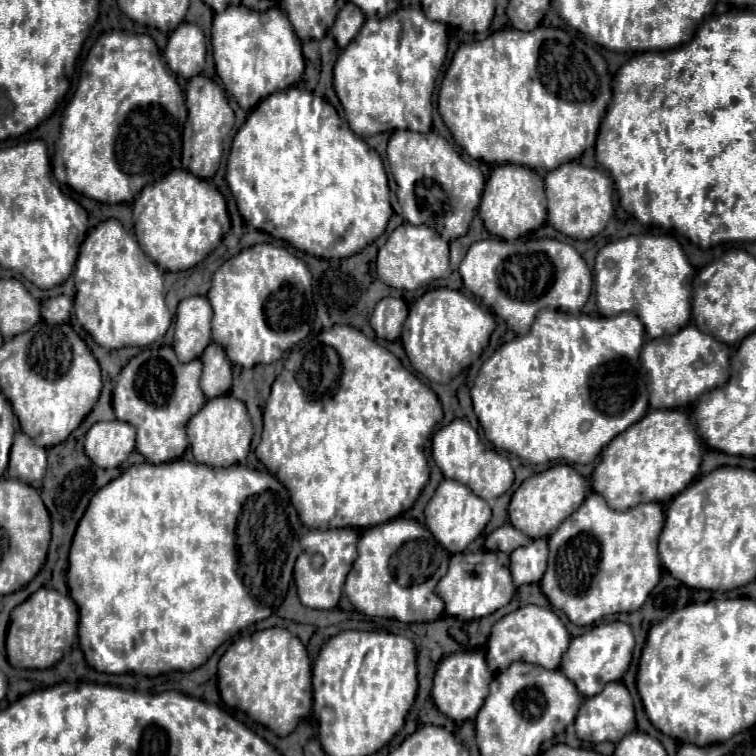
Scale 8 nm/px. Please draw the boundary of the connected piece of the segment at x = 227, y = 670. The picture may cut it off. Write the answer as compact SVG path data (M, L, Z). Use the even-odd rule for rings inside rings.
M274 626L236 640L224 652L218 662L218 688L226 706L246 712L276 736L288 736L312 708L312 664L300 638Z

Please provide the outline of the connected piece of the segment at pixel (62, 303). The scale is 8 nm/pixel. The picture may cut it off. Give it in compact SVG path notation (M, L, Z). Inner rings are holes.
M60 294L42 302L42 319L48 324L64 324L70 320L72 298Z

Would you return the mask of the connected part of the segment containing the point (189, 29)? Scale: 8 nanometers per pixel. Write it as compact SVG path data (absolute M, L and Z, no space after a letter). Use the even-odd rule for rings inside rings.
M182 22L168 38L164 60L182 78L194 78L202 72L206 58L204 34L196 24Z

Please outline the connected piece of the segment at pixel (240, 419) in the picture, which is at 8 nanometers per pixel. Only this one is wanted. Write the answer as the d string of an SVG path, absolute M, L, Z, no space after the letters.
M224 394L208 400L198 414L194 414L188 422L188 442L192 444L192 452L196 462L206 466L232 466L246 464L246 456L250 450L254 428L246 406L242 400Z

